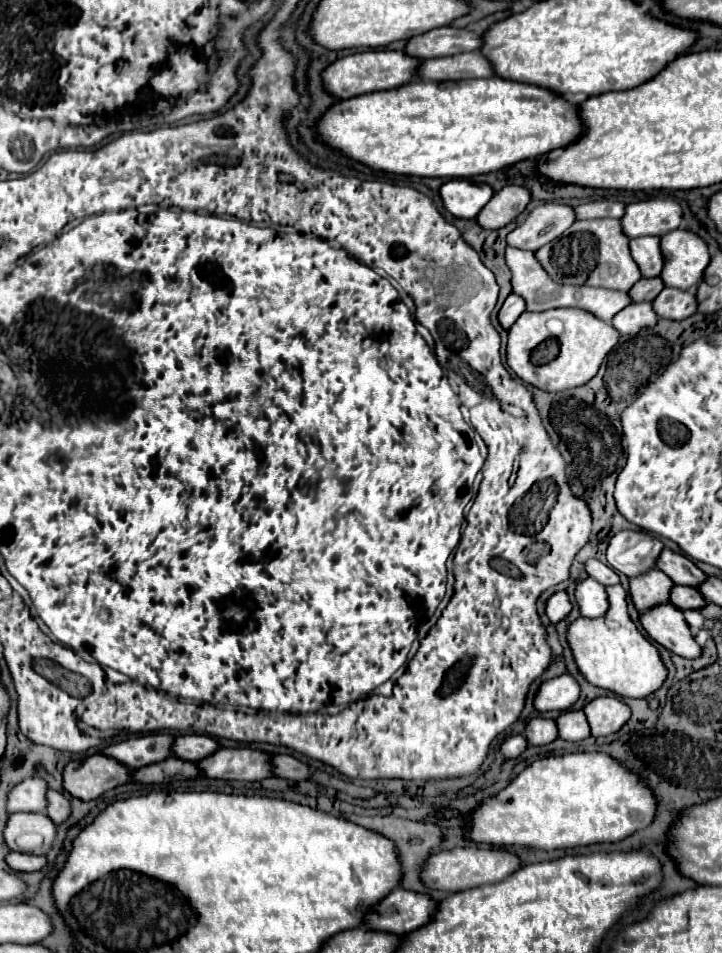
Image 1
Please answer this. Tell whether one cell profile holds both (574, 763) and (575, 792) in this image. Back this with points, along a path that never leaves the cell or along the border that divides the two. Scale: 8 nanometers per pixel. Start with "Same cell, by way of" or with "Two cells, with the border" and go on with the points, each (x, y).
Same cell, by way of (577, 784)

